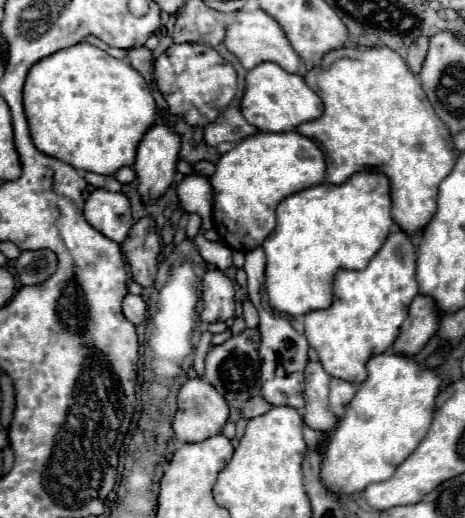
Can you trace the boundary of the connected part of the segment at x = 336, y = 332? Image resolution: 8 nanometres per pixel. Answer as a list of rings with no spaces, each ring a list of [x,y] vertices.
[[[403,231],[391,233],[365,269],[361,269],[361,271],[345,271],[343,269],[337,273],[335,301],[329,309],[311,311],[305,315],[305,337],[307,337],[309,345],[317,351],[323,369],[331,377],[343,379],[343,381],[331,381],[331,387],[329,387],[331,389],[329,391],[329,405],[331,405],[333,415],[339,419],[345,415],[345,407],[349,405],[349,401],[353,399],[353,395],[357,391],[355,385],[361,385],[367,379],[367,371],[365,371],[367,359],[373,353],[385,353],[395,343],[395,339],[399,335],[399,327],[407,317],[407,309],[409,309],[413,297],[419,293],[419,285],[415,281],[415,259],[417,259],[417,255],[415,255],[415,249],[411,245],[409,235],[405,235]]]

